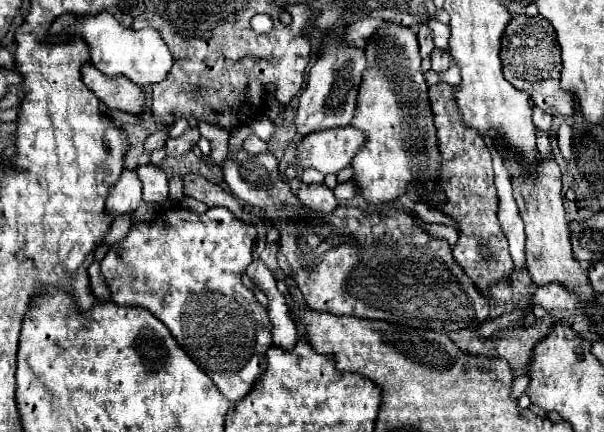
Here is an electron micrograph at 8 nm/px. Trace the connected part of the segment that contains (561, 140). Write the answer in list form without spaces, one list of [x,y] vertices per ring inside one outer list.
[[[562,124],[558,131],[557,140],[561,154],[566,161],[569,161],[572,155],[572,138],[573,131],[571,131],[571,126],[569,126],[568,124]]]

